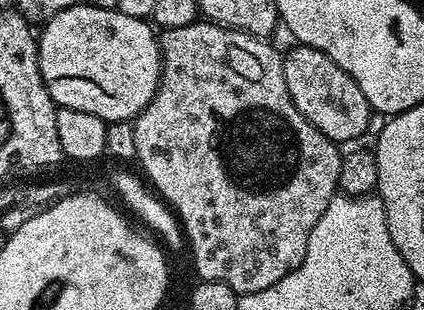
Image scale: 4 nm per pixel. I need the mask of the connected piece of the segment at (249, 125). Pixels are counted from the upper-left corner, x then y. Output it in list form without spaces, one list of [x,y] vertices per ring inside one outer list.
[[[202,18],[188,26],[176,26],[165,29],[160,36],[162,49],[162,77],[158,80],[158,89],[148,102],[148,106],[132,123],[136,134],[136,160],[141,171],[148,172],[157,180],[153,191],[166,202],[186,227],[186,236],[190,239],[190,252],[194,255],[194,268],[198,271],[199,281],[211,280],[227,284],[233,292],[245,294],[256,290],[268,290],[268,286],[276,286],[280,278],[292,274],[304,262],[304,254],[308,250],[308,238],[312,234],[312,226],[320,222],[324,210],[332,202],[339,191],[339,182],[343,153],[338,152],[339,145],[329,140],[323,132],[316,130],[300,110],[292,102],[288,94],[288,86],[284,82],[284,56],[261,36],[253,36],[235,28],[225,28],[219,24],[211,24]]]

